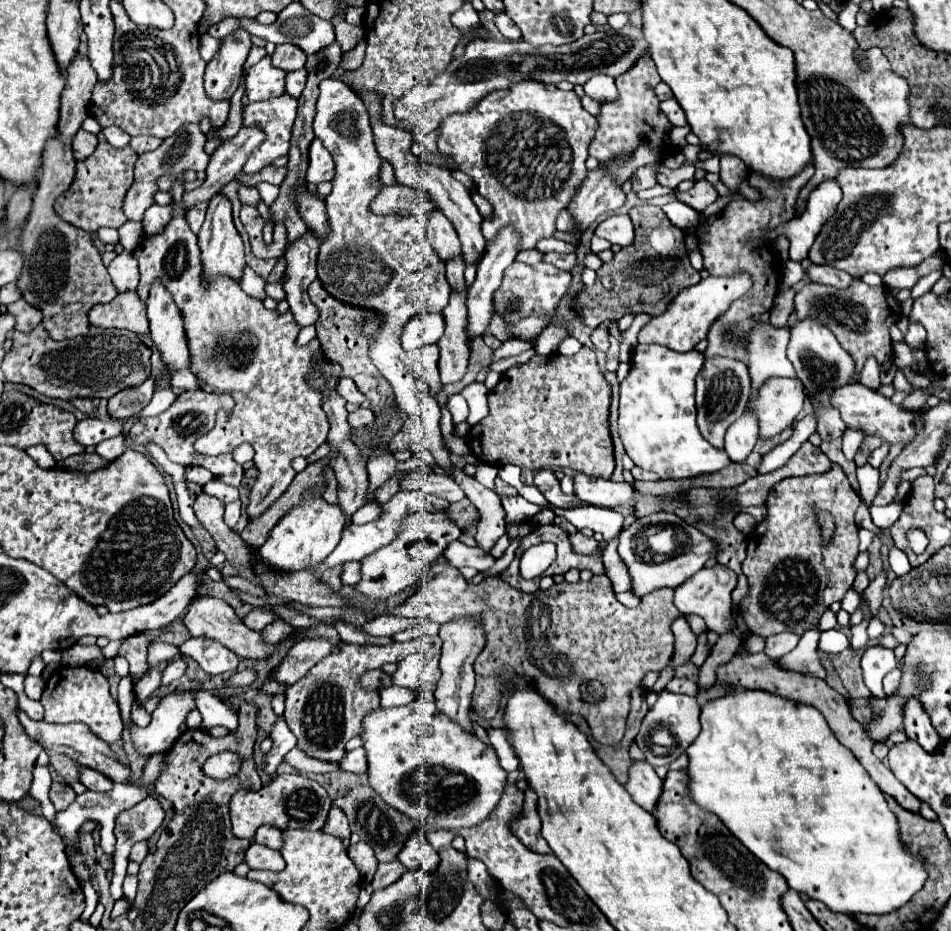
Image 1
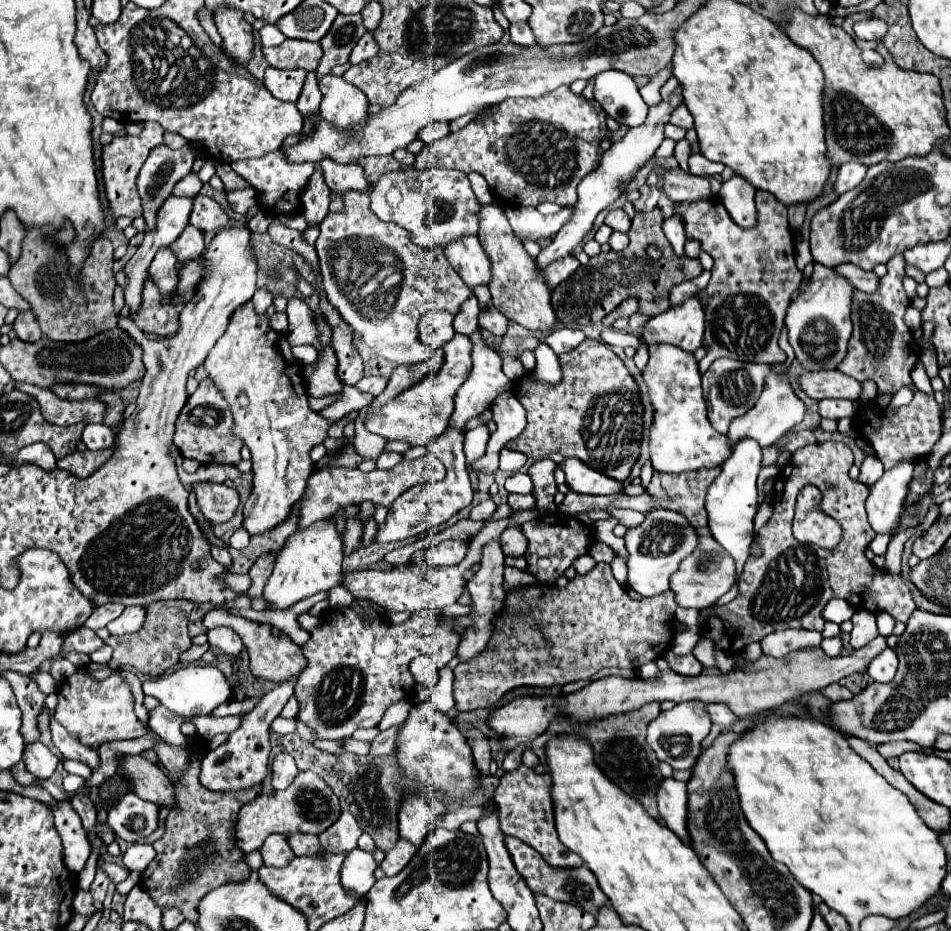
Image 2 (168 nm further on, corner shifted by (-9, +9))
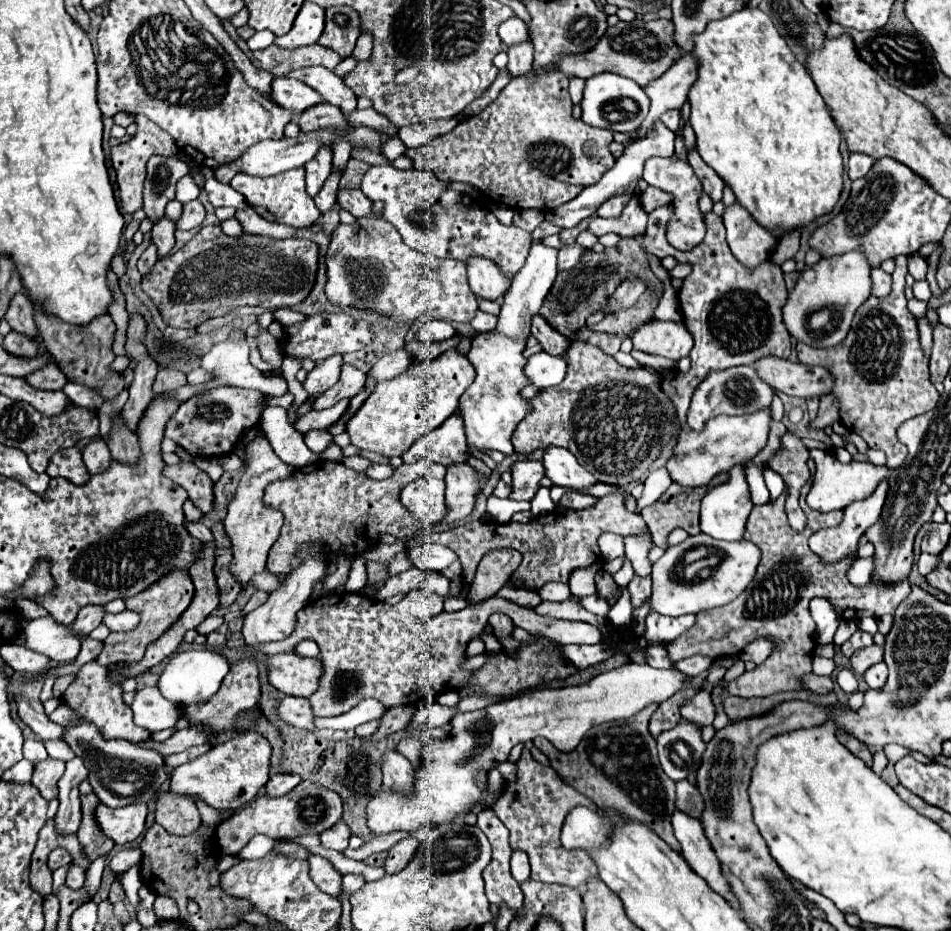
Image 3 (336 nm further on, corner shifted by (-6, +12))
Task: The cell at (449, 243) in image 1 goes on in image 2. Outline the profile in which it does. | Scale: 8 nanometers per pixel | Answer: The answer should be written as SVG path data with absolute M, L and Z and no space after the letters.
M468 236L462 240L456 240L454 244L448 244L444 248L452 268L460 274L460 278L470 286L476 288L480 284L488 286L492 280L490 260L480 246L480 240L476 236Z

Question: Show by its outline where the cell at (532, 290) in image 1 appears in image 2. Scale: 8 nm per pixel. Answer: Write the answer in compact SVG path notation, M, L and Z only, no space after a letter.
M568 254L568 256L564 256L564 258L560 258L560 260L552 262L552 264L548 264L546 270L544 270L548 290L552 290L552 288L556 288L560 282L564 282L578 266L580 266L580 262L578 262L572 254Z

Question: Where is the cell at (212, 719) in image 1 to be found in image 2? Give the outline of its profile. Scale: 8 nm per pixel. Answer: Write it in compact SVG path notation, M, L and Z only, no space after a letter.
M278 716L278 718L272 722L272 730L278 732L278 734L290 734L290 732L296 730L296 720L286 720L286 718L280 718L280 716Z

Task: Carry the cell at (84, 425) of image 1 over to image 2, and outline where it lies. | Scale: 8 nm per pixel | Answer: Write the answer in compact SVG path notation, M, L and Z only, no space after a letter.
M88 424L88 428L82 434L82 442L88 450L104 450L114 446L114 432L104 424Z

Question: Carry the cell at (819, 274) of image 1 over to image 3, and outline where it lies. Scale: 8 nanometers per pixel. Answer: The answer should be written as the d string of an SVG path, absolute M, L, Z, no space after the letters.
M871 269L871 281L873 281L873 287L871 287L871 293L877 295L877 297L885 297L891 289L891 275L885 273L883 269Z

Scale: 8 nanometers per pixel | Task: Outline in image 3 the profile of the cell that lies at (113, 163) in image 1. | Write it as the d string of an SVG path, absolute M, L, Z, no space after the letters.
M137 115L135 117L135 125L137 125L137 133L125 141L119 143L117 147L111 149L111 163L113 169L117 173L117 189L119 189L119 201L125 213L135 213L137 209L143 207L143 179L145 179L145 165L149 161L151 155L173 155L177 153L177 145L173 141L173 137L169 137L169 133L165 133L159 125L155 125L153 121L149 121L145 115Z

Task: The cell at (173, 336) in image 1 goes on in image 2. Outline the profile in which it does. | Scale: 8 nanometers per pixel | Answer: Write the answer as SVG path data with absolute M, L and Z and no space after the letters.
M160 248L150 264L150 278L156 282L156 286L160 288L162 294L170 294L170 290L176 288L178 282L178 270L176 270L176 256L170 252L170 248Z

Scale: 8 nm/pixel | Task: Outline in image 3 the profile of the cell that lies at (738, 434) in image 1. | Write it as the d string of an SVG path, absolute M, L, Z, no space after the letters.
M737 463L733 469L729 469L729 479L711 487L705 497L701 499L701 531L711 535L713 539L723 541L741 541L747 525L747 517L753 509L749 485L745 479L745 467L747 463Z

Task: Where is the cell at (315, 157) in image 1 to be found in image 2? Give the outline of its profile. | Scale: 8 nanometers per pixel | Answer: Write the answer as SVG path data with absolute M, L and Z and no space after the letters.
M322 160L320 168L324 172L324 180L334 194L344 194L348 190L366 192L368 182L364 178L364 170L358 164L336 164L332 160Z

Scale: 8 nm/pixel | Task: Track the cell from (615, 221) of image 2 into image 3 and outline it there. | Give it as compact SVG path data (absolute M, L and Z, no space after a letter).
M613 197L609 201L605 201L601 207L599 207L599 215L601 217L609 217L609 219L619 219L621 217L621 211L625 209L625 205L629 203L629 197Z

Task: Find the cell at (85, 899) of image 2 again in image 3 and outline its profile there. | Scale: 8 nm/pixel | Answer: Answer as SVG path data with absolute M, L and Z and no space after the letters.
M73 865L71 871L67 873L67 885L69 885L71 889L81 889L83 883L85 883L85 871L83 871L81 867Z

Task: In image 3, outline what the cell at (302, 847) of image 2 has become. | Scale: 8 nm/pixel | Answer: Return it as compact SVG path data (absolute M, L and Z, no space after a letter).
M309 851L307 863L311 867L311 879L317 883L317 887L333 897L339 895L341 889L341 873L333 867L333 863L321 855L315 855Z

